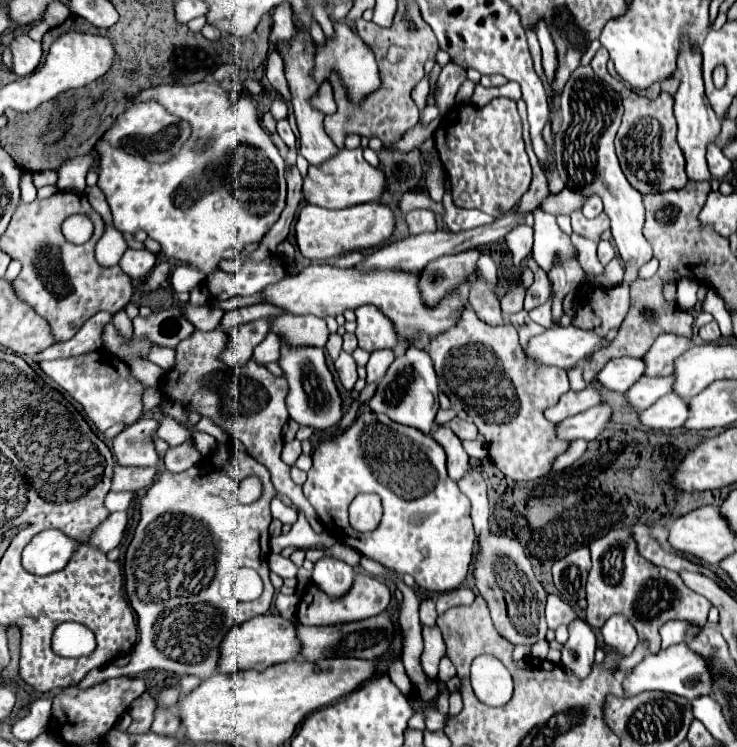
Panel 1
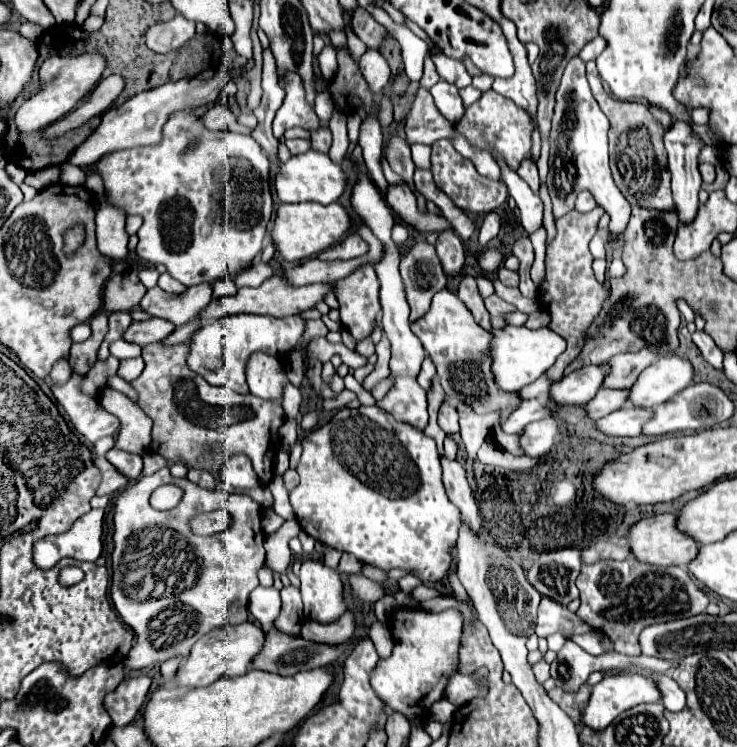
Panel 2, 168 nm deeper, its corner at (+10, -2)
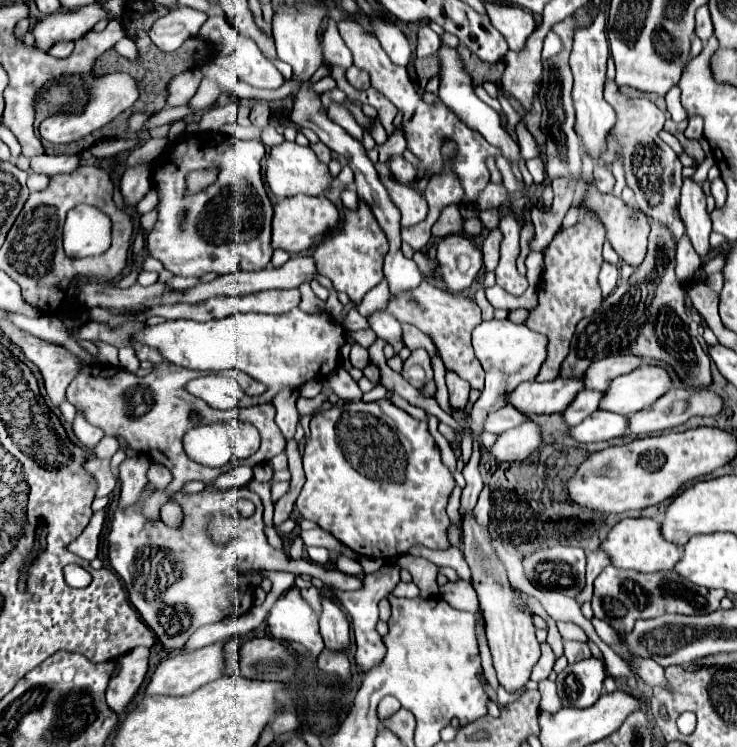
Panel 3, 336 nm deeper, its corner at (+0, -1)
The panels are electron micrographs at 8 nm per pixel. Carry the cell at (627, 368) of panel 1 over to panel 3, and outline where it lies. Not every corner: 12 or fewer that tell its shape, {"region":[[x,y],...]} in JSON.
{"region":[[582,379],[526,381],[508,395],[520,413],[560,413]]}

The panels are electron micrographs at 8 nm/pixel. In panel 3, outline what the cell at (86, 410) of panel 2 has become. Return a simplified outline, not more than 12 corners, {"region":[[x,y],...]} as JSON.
{"region":[[76,415],[72,431],[86,449],[104,437],[98,427]]}

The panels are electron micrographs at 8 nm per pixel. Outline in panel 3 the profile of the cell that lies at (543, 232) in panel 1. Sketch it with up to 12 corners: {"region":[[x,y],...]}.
{"region":[[440,43],[438,97],[518,163],[514,137],[474,95],[458,51]]}

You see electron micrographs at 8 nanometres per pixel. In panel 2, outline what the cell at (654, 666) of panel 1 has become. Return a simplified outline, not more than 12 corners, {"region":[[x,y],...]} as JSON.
{"region":[[636,672],[598,682],[582,726],[606,728],[620,712],[660,702],[658,686]]}

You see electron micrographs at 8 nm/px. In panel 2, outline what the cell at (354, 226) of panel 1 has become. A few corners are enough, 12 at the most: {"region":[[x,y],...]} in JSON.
{"region":[[334,202],[280,204],[272,240],[284,260],[304,260],[352,228]]}

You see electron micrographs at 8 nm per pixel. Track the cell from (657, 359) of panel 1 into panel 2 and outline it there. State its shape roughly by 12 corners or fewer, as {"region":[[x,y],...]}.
{"region":[[652,350],[618,354],[608,364],[608,388],[630,388],[654,362]]}

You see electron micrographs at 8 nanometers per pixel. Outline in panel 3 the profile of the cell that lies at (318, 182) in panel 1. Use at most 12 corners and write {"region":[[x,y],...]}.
{"region":[[284,141],[266,155],[276,199],[318,195],[334,177],[310,147]]}

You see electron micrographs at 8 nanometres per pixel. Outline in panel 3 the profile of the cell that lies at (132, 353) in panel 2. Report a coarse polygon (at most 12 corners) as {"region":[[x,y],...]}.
{"region":[[132,347],[118,351],[120,367],[136,373],[140,361]]}

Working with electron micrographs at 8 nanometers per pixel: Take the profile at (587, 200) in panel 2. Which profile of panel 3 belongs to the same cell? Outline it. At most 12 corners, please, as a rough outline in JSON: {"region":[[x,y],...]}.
{"region":[[606,165],[594,167],[596,187],[610,193],[614,187],[614,175]]}

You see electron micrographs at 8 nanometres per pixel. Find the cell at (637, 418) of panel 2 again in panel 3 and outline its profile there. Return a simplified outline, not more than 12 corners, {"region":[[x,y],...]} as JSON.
{"region":[[596,411],[568,435],[580,443],[608,441],[628,433],[628,421]]}

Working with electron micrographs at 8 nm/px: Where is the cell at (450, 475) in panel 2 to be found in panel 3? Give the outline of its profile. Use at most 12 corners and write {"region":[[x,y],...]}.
{"region":[[464,517],[464,557],[498,681],[528,683],[541,654],[490,535]]}

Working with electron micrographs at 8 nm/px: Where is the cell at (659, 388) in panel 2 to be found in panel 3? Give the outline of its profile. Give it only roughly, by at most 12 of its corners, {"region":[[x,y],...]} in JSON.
{"region":[[642,365],[608,385],[598,409],[624,417],[670,389],[662,367]]}

